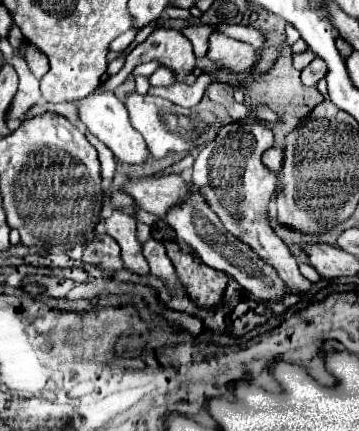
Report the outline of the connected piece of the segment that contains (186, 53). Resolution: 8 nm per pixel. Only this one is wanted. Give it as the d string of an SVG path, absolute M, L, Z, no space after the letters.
M158 29L126 57L124 67L116 75L106 79L102 83L102 89L114 91L118 85L126 81L126 77L132 73L136 65L146 61L158 61L162 67L168 67L174 73L176 83L184 83L184 79L192 75L196 69L192 43L180 31Z

